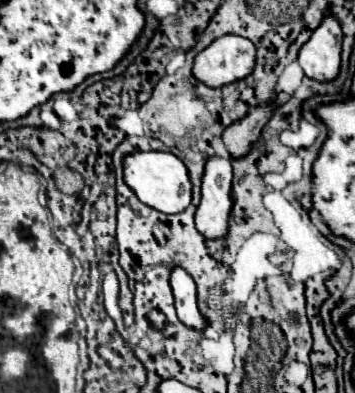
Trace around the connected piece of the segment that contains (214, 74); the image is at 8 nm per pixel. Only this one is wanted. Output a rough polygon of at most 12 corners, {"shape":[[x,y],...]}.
{"shape":[[217,37],[193,61],[193,77],[221,87],[247,77],[255,45]]}

